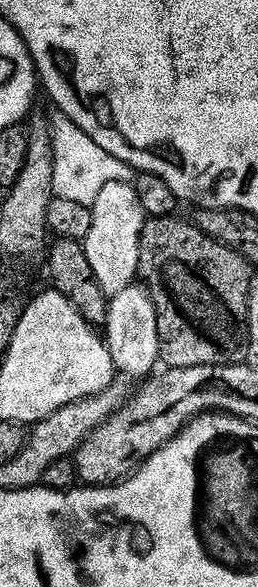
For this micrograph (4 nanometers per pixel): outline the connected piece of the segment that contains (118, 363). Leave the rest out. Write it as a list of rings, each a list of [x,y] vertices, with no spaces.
[[[131,283],[124,291],[109,298],[104,326],[104,340],[110,348],[112,363],[119,374],[145,378],[150,368],[159,364],[158,355],[158,316],[150,294],[141,284]]]

